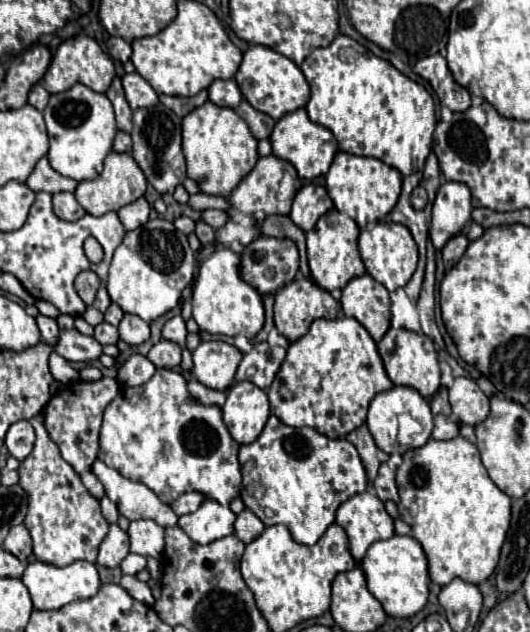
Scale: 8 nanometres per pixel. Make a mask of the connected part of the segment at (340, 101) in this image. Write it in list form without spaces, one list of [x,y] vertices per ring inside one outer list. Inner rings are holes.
[[[336,35],[336,39],[328,47],[314,49],[304,59],[300,69],[312,91],[310,101],[306,103],[306,111],[310,119],[330,129],[338,139],[338,145],[342,151],[350,155],[376,157],[386,165],[396,167],[402,175],[412,175],[424,169],[424,161],[432,151],[432,135],[436,127],[434,99],[424,85],[402,75],[392,63],[376,57],[358,41],[346,35]]]

